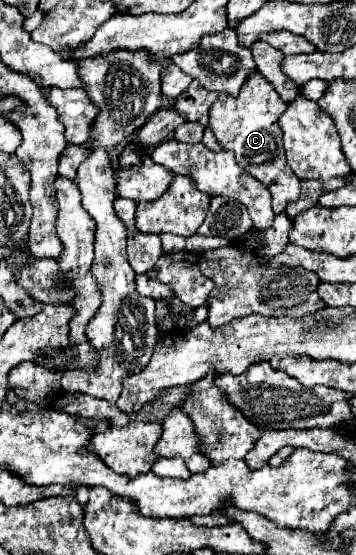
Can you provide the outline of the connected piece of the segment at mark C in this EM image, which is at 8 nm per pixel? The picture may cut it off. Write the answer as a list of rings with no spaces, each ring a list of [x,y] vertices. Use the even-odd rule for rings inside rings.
[[[256,70],[242,84],[238,96],[220,94],[208,112],[208,126],[222,144],[222,148],[234,152],[238,164],[256,180],[262,180],[262,184],[266,184],[266,188],[270,190],[274,214],[282,214],[286,204],[296,200],[296,196],[300,194],[300,180],[296,178],[292,168],[288,168],[282,146],[282,130],[278,126],[278,118],[284,114],[286,108],[288,104]]]

